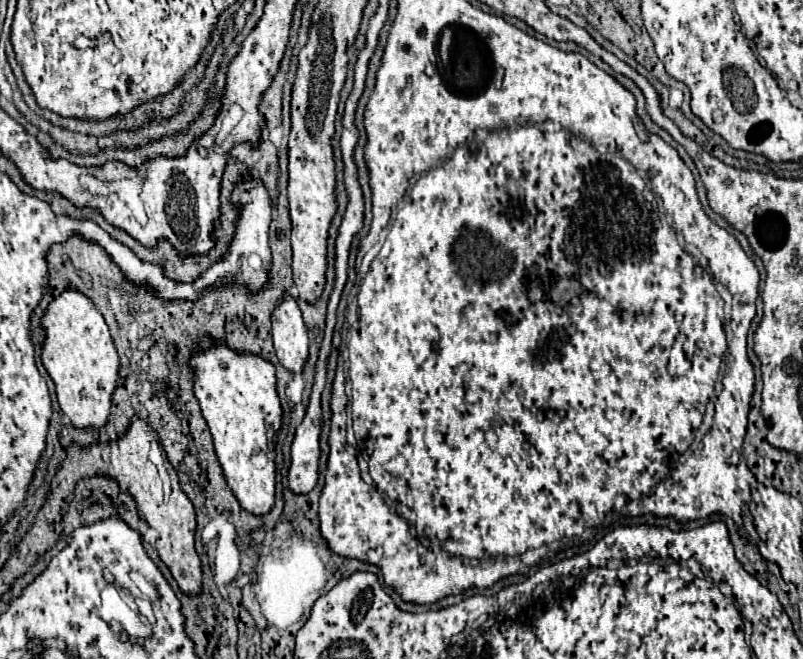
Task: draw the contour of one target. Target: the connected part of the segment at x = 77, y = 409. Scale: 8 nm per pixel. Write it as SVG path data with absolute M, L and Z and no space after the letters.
M68 286L46 306L40 324L46 334L42 362L56 384L62 412L78 428L104 426L110 414L110 398L118 384L118 354L102 314L86 294Z

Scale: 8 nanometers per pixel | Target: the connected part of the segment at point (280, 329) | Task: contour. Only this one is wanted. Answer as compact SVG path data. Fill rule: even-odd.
M288 290L286 298L282 298L282 302L274 308L272 334L280 362L290 372L302 372L304 360L308 358L308 328L296 300Z

